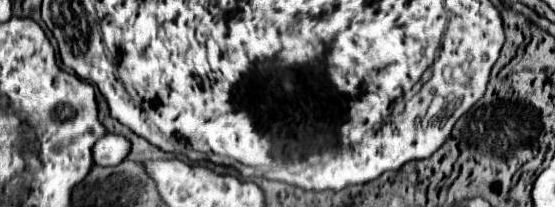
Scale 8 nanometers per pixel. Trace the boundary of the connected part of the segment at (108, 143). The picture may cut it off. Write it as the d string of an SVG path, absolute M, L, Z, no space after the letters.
M106 133L96 145L94 145L94 161L96 165L108 167L108 165L118 165L126 155L130 153L130 141L122 135L116 133Z

